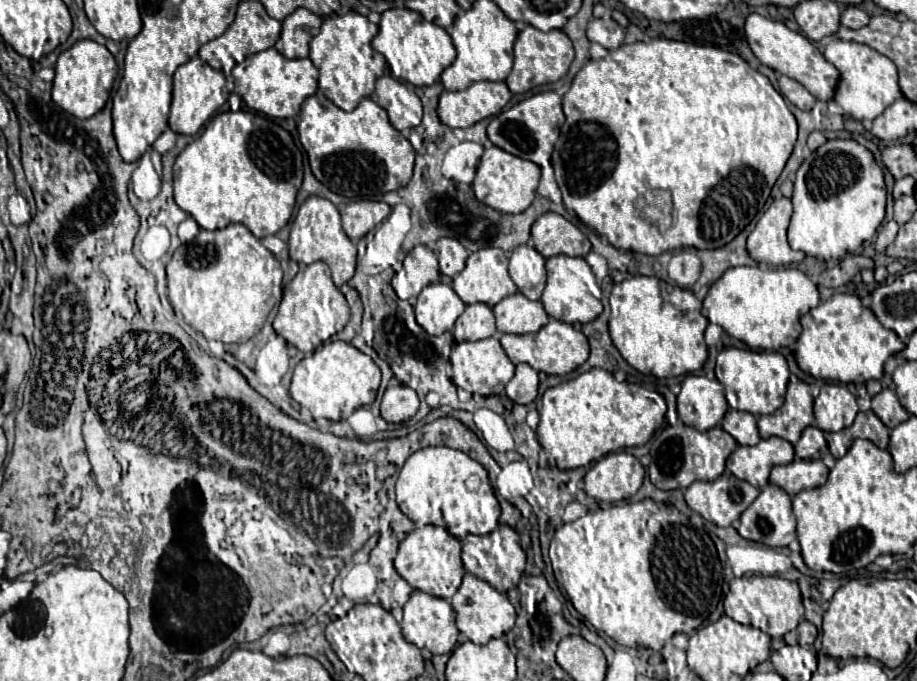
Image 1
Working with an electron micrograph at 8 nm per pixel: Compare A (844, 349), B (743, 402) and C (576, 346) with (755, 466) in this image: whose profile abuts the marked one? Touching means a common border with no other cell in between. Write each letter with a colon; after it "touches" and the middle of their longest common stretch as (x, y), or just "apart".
A: apart
B: apart
C: apart

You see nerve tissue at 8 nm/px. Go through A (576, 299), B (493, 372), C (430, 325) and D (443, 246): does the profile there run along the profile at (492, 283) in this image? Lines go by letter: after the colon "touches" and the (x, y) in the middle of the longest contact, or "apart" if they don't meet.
A: apart
B: apart
C: touches (457, 294)
D: touches (463, 267)

